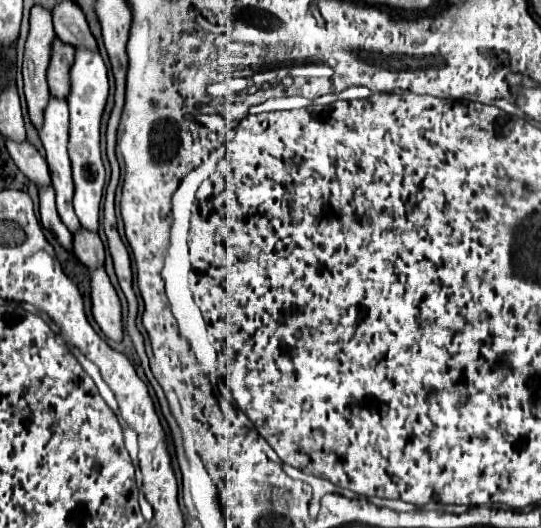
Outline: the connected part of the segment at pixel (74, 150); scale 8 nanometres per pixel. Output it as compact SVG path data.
M76 49L76 61L70 71L72 89L68 95L70 107L70 143L68 153L74 171L74 209L84 229L92 229L98 233L98 217L100 217L100 201L104 189L104 165L100 155L100 121L108 101L108 69L100 57L100 53L88 49Z

